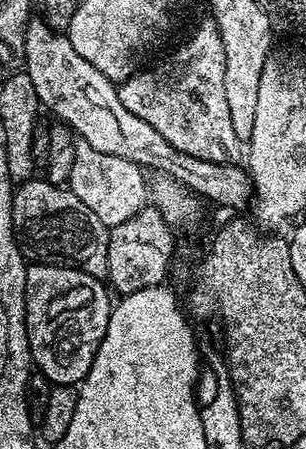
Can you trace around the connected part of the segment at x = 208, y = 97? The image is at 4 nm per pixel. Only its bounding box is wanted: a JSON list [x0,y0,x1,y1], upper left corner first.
[117,18,239,164]

